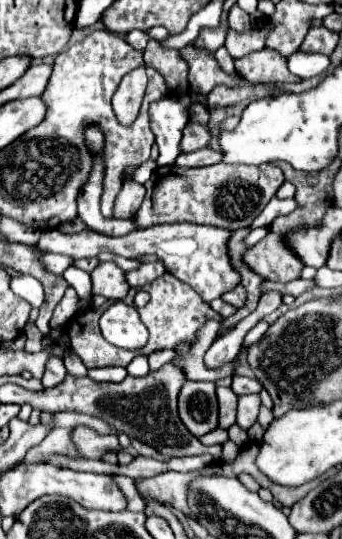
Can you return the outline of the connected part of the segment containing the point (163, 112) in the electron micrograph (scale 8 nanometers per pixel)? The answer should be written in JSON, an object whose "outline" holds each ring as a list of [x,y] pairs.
{"outline":[[[175,92],[165,100],[149,104],[149,120],[151,130],[155,134],[155,142],[159,146],[159,166],[169,166],[181,154],[179,142],[185,124],[189,122],[187,116],[189,96],[183,92]]]}

